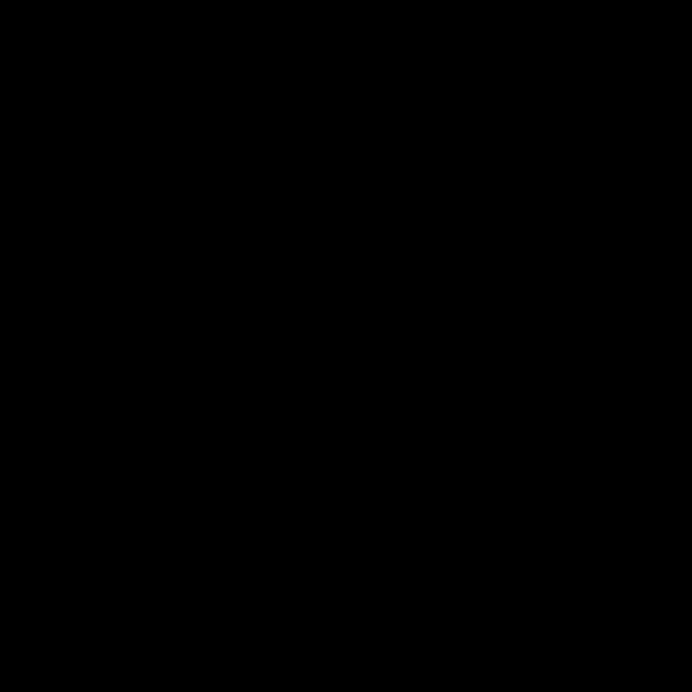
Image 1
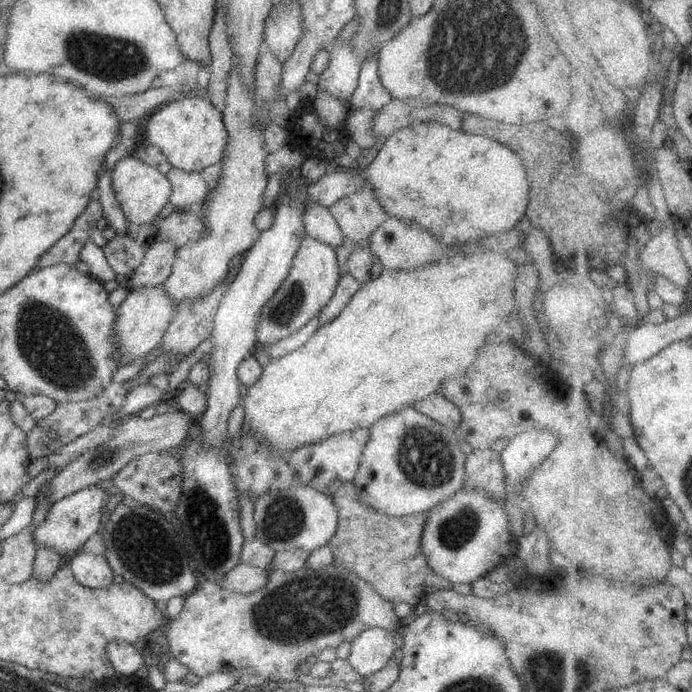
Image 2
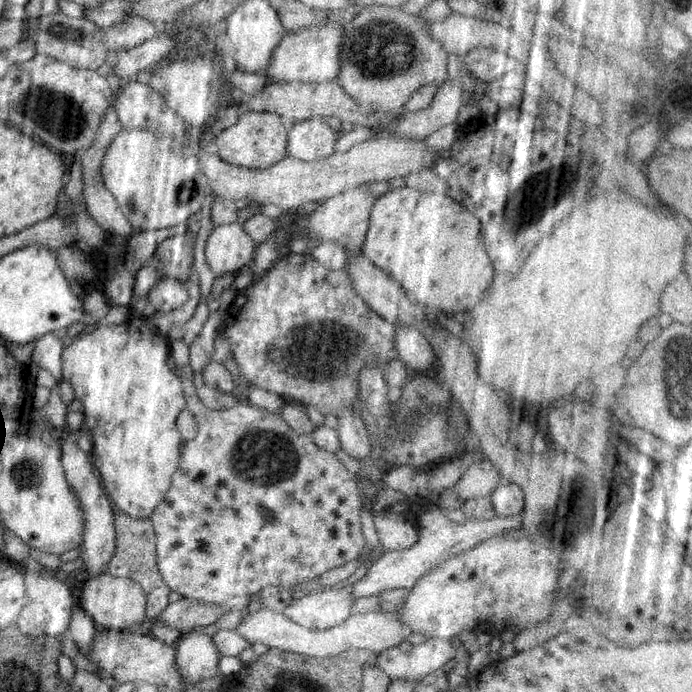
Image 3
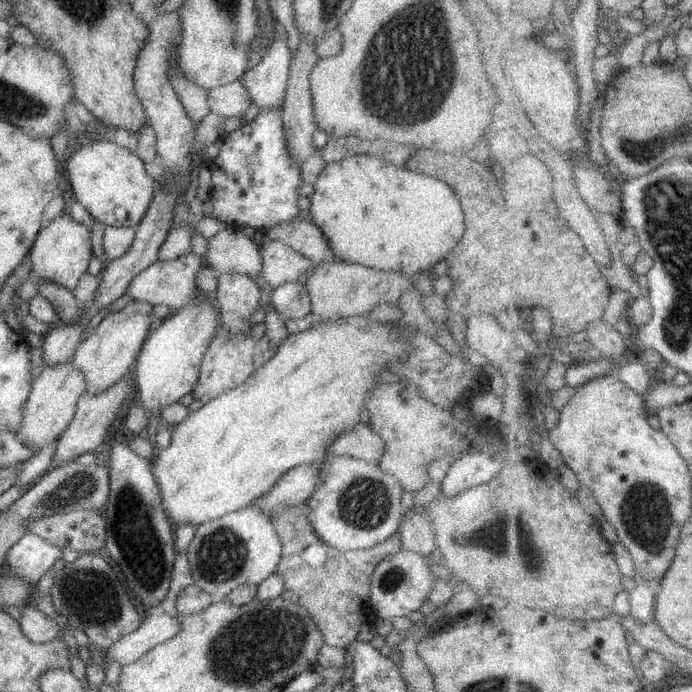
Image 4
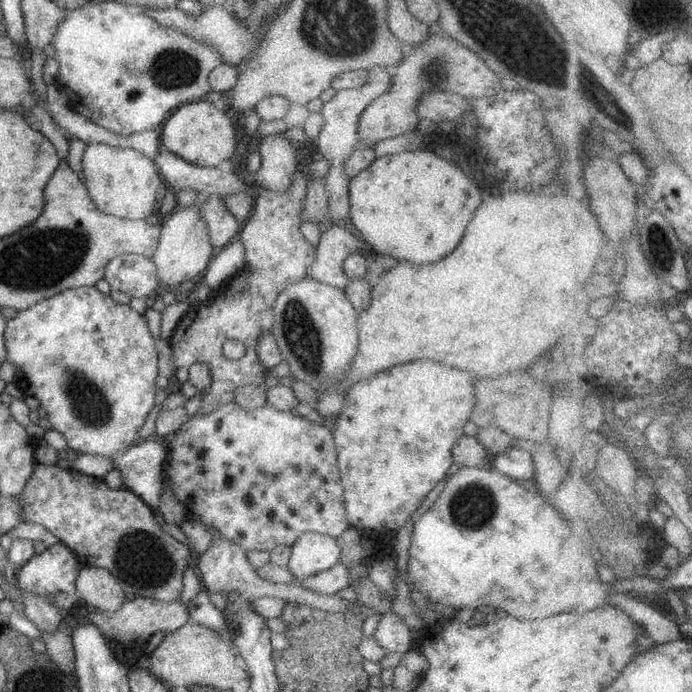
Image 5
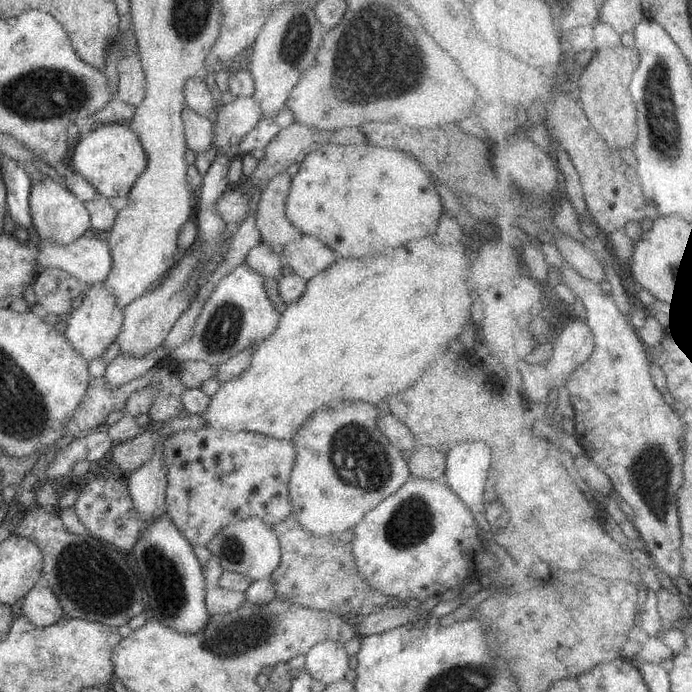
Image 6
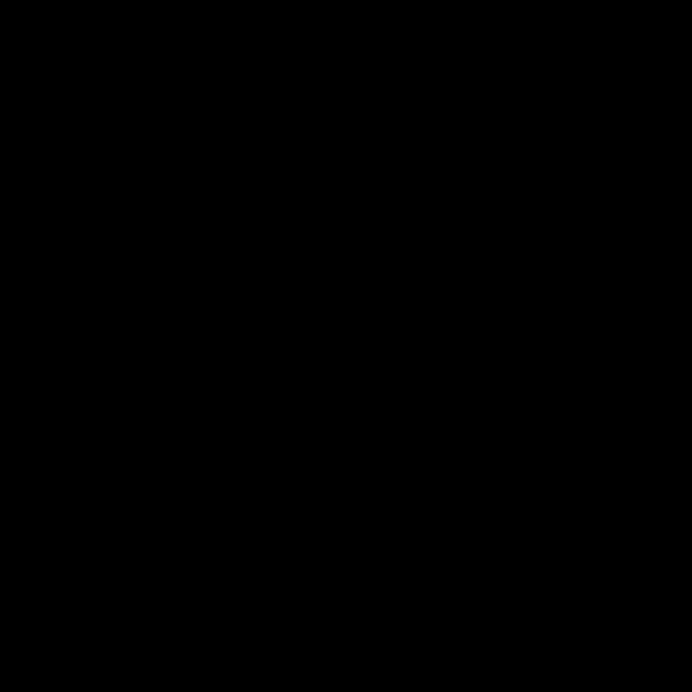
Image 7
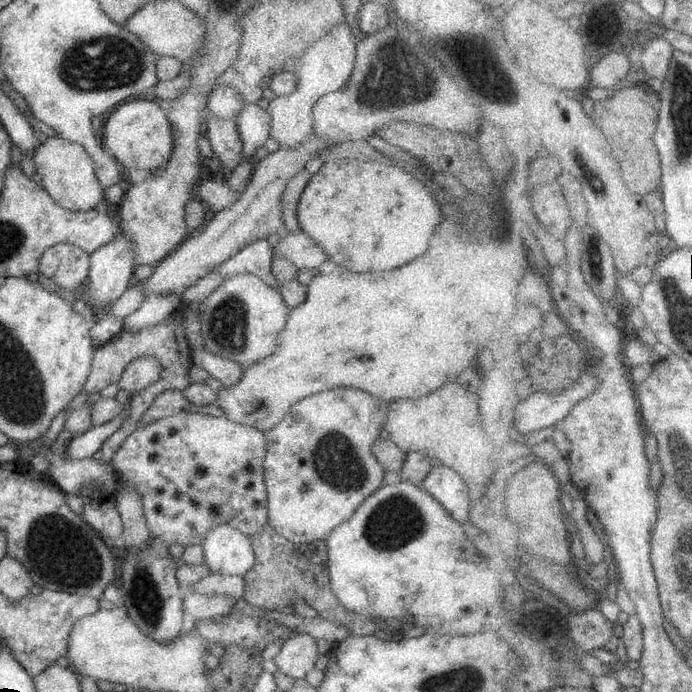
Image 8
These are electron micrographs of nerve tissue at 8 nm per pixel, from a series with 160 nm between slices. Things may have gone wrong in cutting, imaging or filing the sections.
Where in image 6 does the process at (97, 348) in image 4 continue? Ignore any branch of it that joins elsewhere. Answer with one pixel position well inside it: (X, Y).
(175, 14)

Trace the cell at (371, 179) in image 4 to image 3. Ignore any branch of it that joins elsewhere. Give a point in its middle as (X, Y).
(433, 248)

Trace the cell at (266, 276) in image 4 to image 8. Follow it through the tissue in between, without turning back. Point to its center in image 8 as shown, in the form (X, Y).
(290, 197)

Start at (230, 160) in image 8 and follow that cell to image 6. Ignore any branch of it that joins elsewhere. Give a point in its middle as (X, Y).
(198, 133)

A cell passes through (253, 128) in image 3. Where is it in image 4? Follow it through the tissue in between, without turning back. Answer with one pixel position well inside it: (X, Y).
(110, 184)

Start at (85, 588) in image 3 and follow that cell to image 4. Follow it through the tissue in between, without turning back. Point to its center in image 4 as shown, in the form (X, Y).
(38, 628)

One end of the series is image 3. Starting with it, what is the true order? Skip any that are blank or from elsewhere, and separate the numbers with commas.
3, 5, 8, 6, 2, 4

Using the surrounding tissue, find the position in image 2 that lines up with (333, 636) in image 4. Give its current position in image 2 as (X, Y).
(392, 592)

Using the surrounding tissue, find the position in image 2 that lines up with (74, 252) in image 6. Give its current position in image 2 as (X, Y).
(150, 223)

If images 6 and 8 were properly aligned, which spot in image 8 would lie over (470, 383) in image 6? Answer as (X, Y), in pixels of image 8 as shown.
(463, 398)

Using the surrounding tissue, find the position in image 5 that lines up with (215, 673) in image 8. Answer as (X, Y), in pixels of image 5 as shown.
(306, 668)

